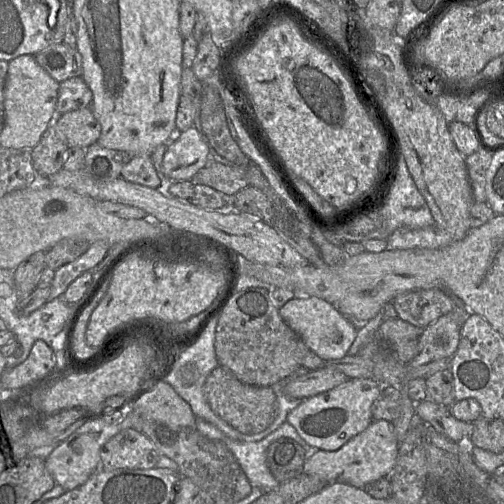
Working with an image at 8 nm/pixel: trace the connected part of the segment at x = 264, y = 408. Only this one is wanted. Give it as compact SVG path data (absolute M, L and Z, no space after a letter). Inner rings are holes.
M220 365L208 375L203 392L208 404L221 419L224 419L216 420L216 423L228 434L236 437L233 438L236 441L246 442L246 434L265 430L275 420L278 413L277 397L270 386L259 387L246 384Z

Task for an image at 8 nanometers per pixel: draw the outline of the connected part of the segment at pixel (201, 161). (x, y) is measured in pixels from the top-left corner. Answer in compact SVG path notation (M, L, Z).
M195 127L177 132L167 144L162 172L171 179L190 180L210 162L208 146Z

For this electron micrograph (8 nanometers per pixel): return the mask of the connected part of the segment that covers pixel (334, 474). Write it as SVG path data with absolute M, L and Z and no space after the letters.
M386 420L372 421L362 432L335 451L317 450L303 466L303 473L319 478L326 484L340 482L357 488L388 477L393 470L399 449L394 425Z

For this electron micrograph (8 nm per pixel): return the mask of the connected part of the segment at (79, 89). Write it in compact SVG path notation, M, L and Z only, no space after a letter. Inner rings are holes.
M81 76L61 82L56 109L50 121L50 126L56 127L58 118L66 112L90 107L92 100L92 91Z

